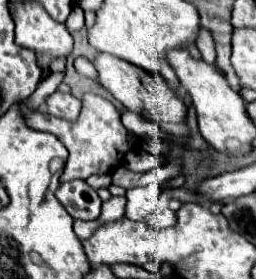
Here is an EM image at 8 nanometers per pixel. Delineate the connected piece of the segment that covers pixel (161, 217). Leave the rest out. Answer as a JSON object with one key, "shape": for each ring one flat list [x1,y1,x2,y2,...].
{"shape":[[165,207,165,209,159,209,159,211,155,211,151,217,149,217,149,225,151,227,155,227,155,229,167,229,167,227,171,227,173,223,177,221,177,215,175,215,175,211,171,211,169,207]]}

